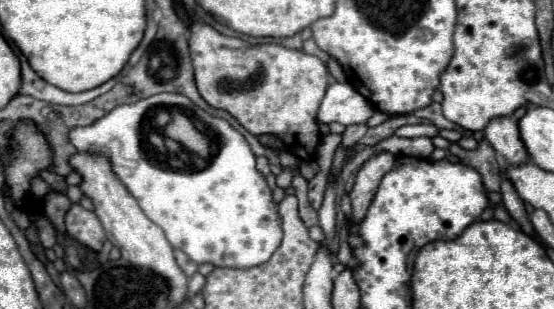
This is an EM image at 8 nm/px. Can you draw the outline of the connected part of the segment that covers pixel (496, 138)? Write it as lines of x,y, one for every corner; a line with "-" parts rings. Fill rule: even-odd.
494,118
486,126
484,136
510,166
520,166
528,160
526,146
522,146
522,138
518,138
518,124
512,118

